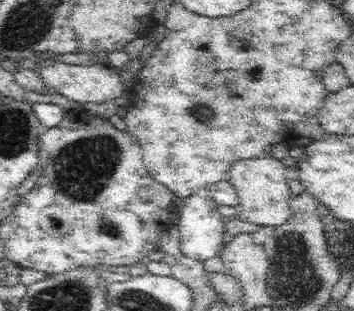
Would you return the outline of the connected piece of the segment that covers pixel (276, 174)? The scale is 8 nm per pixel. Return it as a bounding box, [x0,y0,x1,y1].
[227,156,293,227]

